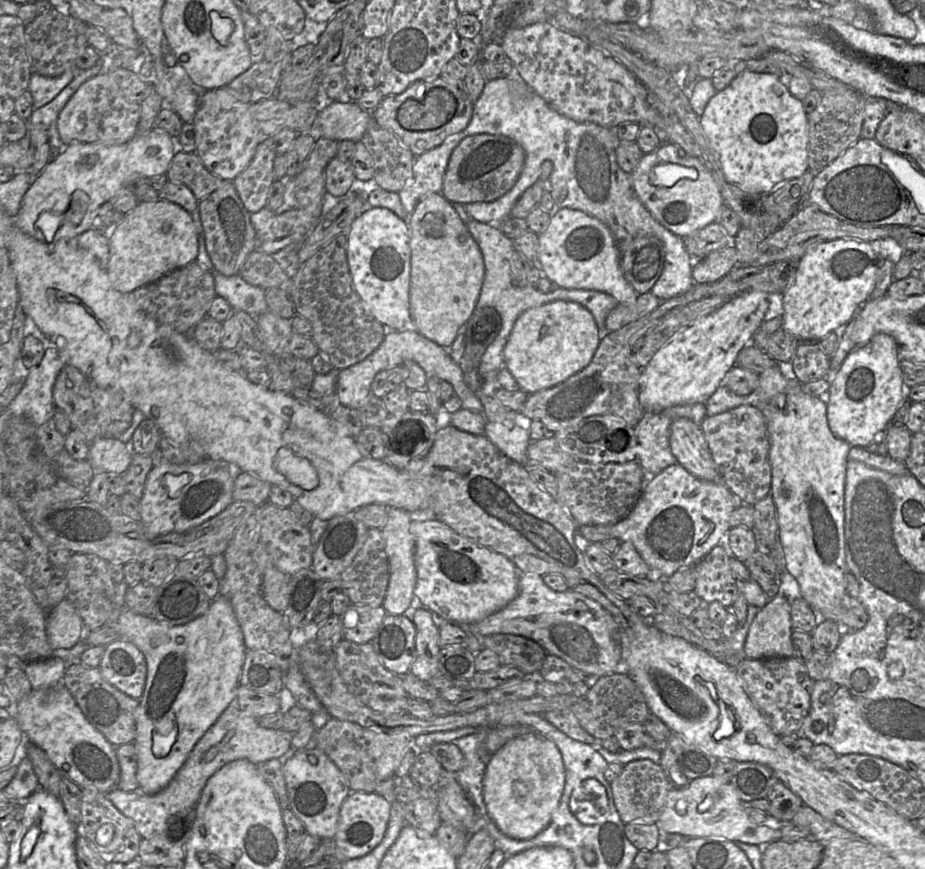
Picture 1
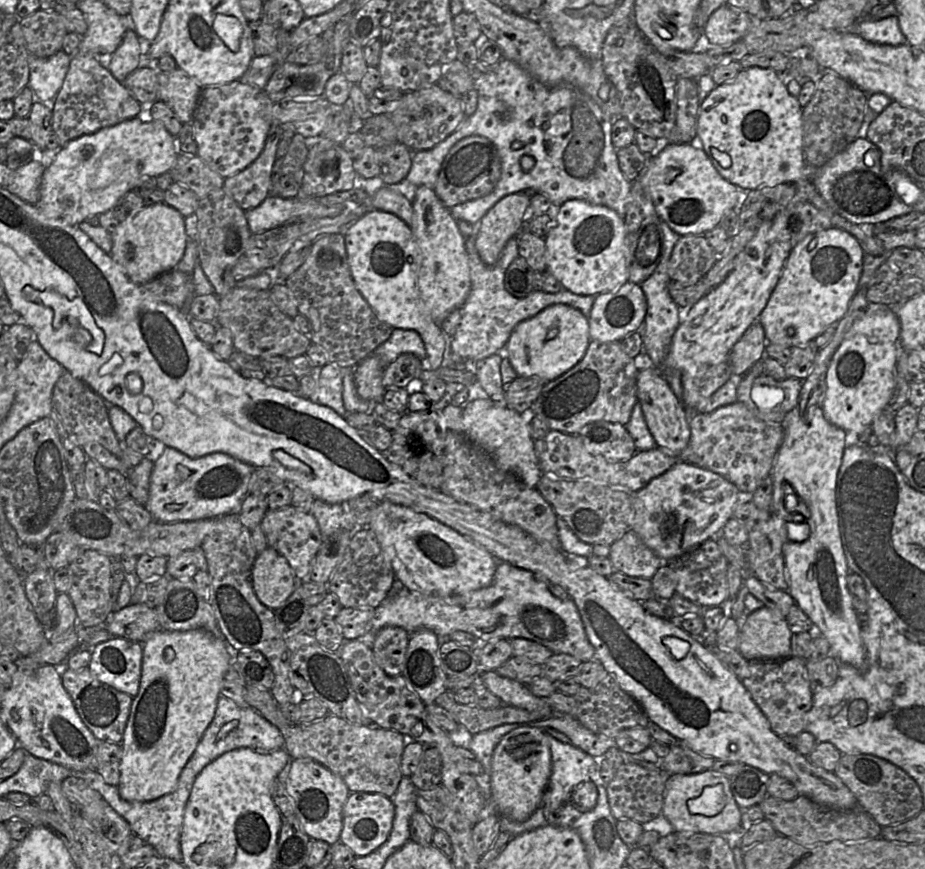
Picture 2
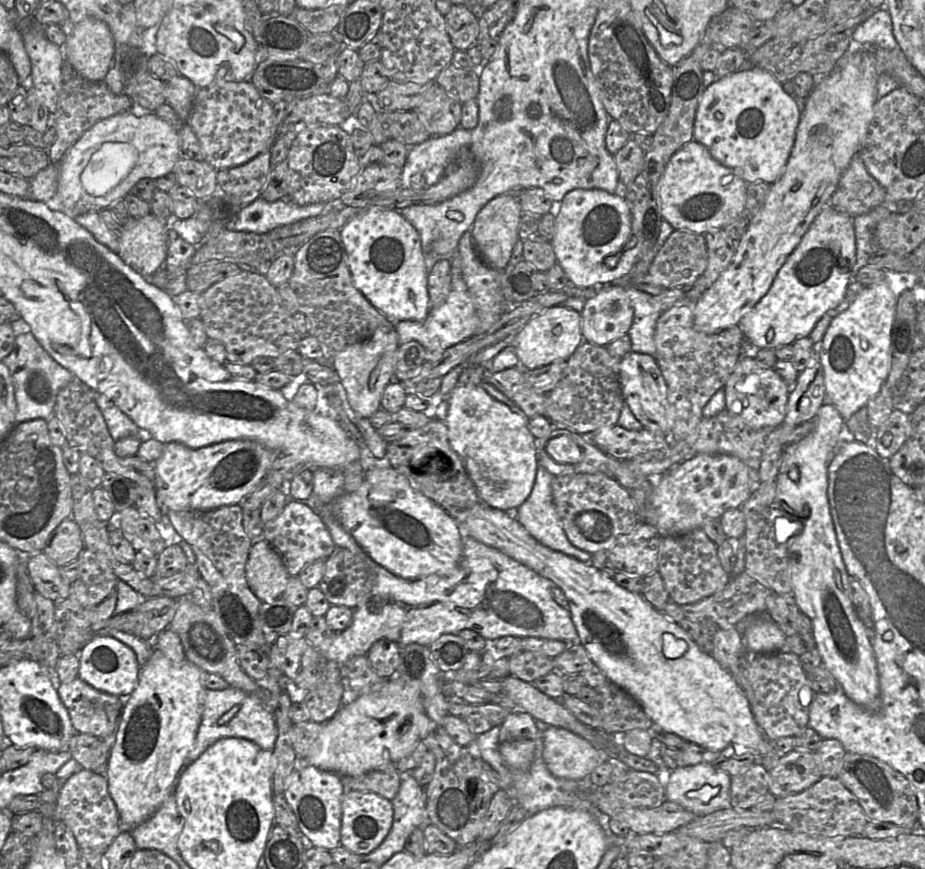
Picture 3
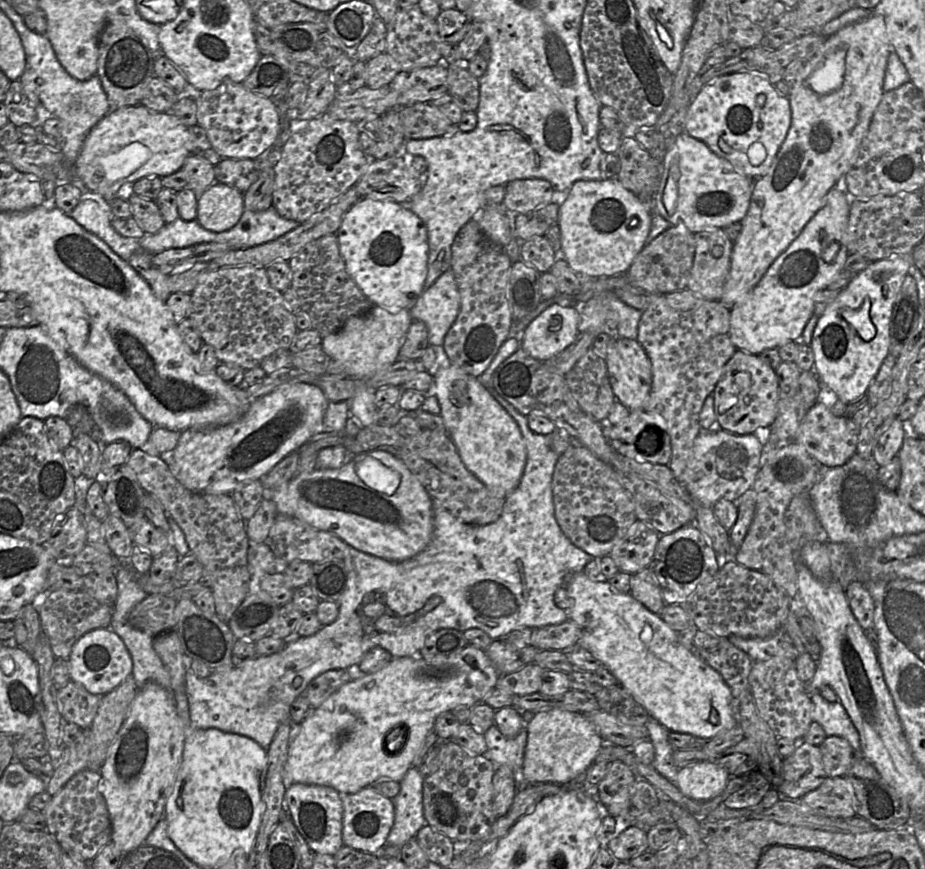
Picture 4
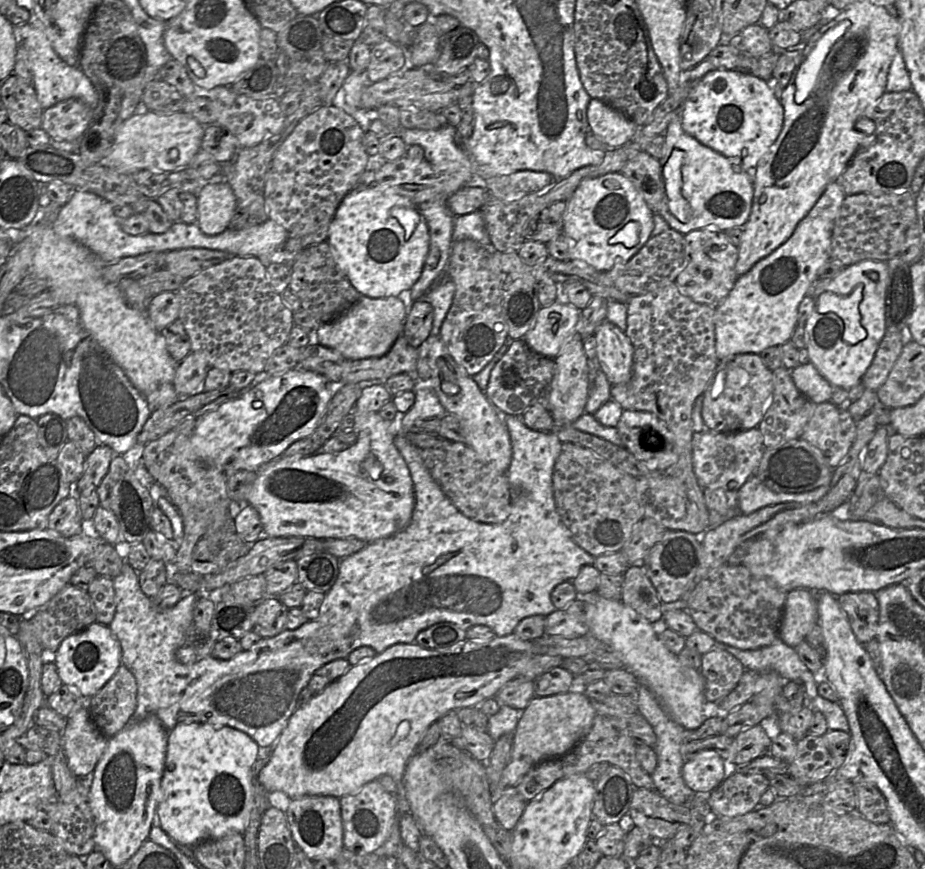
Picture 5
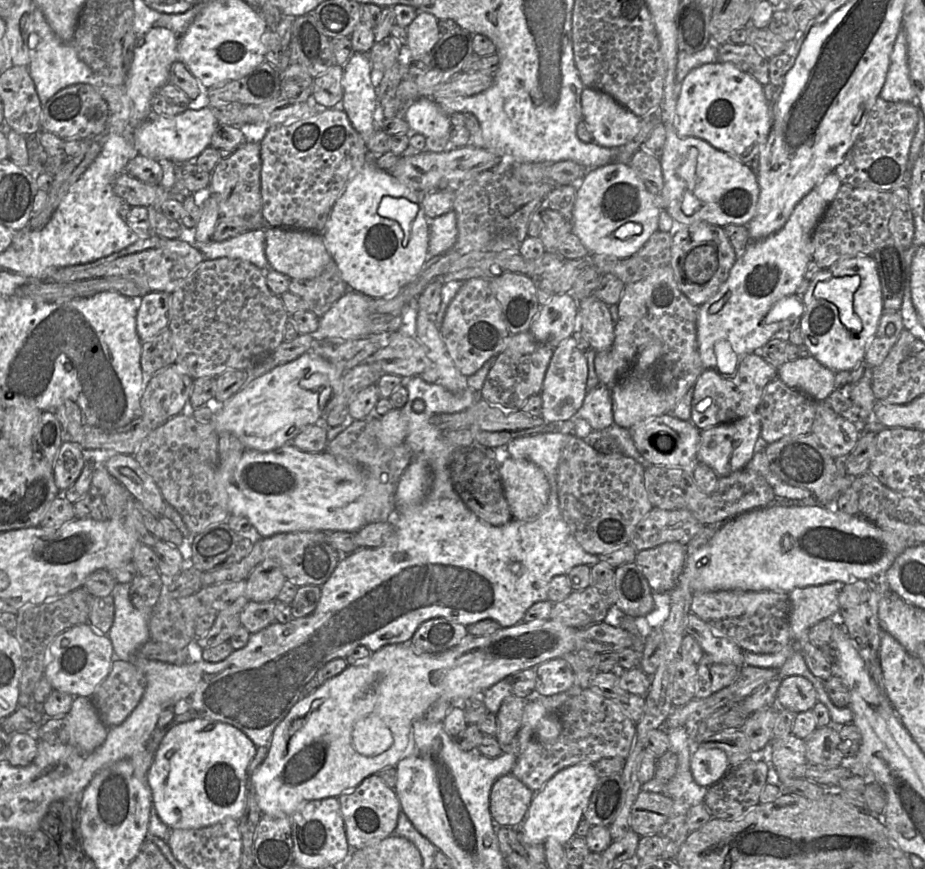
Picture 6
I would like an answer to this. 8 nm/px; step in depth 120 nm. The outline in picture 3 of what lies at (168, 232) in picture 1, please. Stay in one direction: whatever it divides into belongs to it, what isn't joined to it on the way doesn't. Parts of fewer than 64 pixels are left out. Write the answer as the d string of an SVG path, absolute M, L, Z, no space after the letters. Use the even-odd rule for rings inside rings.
M149 214L122 225L125 230L120 237L118 255L144 278L149 278L161 269L166 261L170 223Z

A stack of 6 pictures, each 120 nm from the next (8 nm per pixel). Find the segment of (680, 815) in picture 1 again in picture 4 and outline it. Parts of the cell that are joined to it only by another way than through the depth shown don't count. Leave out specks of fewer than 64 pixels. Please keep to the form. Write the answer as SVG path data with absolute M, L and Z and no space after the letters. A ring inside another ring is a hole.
M713 760L701 761L679 769L676 787L694 801L709 801L725 790L730 777Z

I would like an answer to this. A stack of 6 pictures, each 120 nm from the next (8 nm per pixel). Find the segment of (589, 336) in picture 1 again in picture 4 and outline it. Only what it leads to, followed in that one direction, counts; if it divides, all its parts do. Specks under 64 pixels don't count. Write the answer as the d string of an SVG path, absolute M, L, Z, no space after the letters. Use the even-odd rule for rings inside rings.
M554 302L542 311L523 331L519 337L520 347L537 360L552 360L576 340L579 334L579 320L579 307L565 307Z

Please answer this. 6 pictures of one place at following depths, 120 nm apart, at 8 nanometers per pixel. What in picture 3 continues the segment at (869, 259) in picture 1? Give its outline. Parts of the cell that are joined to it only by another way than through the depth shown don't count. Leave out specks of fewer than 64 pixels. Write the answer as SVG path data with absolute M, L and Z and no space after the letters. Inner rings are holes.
M827 205L812 222L795 250L778 271L769 291L738 323L745 340L755 349L775 350L807 338L817 322L844 300L850 282L855 282L856 241L853 217Z

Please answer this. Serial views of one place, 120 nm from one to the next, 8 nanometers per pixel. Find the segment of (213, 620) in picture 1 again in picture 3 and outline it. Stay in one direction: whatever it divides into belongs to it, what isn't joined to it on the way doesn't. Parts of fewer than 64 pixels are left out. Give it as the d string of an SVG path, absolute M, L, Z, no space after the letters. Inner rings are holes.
M153 648L149 660L140 668L138 684L125 698L124 707L116 729L115 741L109 754L105 777L108 792L119 814L121 827L131 831L148 819L174 792L185 760L192 749L205 706L203 670L192 662L173 663L160 650Z

